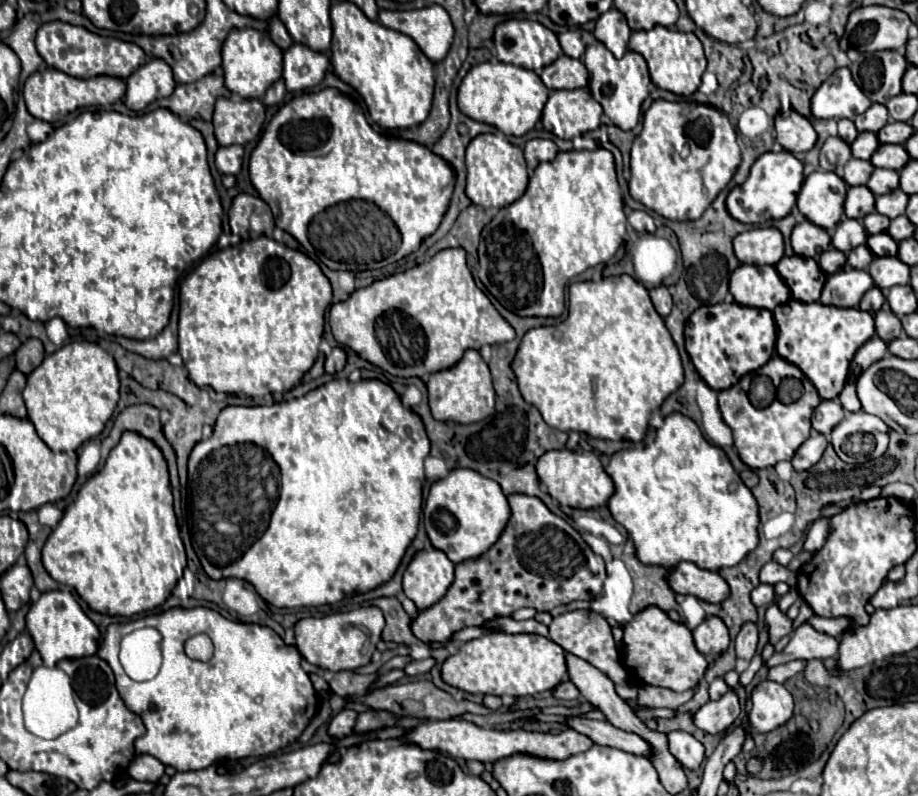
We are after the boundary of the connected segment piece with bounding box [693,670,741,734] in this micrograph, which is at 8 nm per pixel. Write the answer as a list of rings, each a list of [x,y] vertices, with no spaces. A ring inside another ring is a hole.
[[[731,670],[723,678],[725,678],[725,682],[729,686],[729,692],[721,700],[717,700],[717,702],[709,700],[697,712],[693,712],[693,724],[697,728],[701,728],[703,732],[707,732],[707,734],[727,732],[741,714],[739,698],[733,692],[733,688],[737,686],[737,680],[739,680],[739,672]]]

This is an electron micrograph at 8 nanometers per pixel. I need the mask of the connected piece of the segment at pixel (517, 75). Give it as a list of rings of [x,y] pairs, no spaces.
[[[481,62],[473,66],[463,78],[457,94],[457,104],[463,114],[477,122],[491,124],[505,134],[523,136],[541,118],[541,110],[547,102],[549,88],[533,70],[525,70],[505,62]]]

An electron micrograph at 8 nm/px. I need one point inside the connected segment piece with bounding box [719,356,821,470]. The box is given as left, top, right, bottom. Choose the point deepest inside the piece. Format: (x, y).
(763, 436)

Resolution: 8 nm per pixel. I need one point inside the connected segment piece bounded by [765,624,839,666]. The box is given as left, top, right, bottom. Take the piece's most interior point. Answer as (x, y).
(805, 643)

